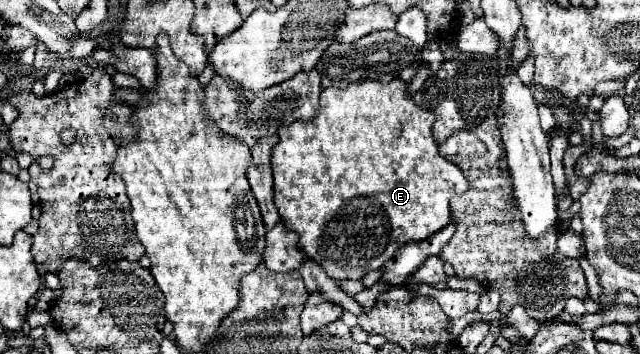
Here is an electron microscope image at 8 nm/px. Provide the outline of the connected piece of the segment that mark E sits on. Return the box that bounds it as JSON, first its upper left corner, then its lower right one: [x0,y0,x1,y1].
[272,79,468,279]

